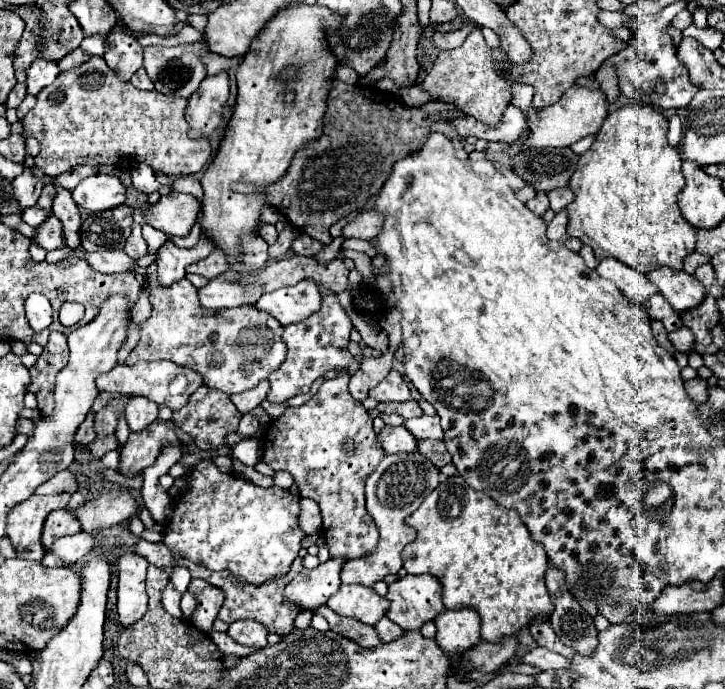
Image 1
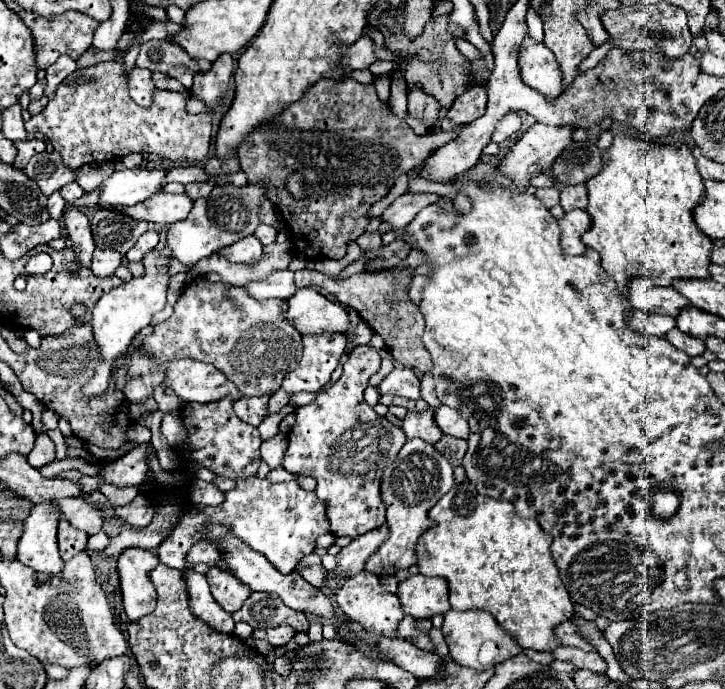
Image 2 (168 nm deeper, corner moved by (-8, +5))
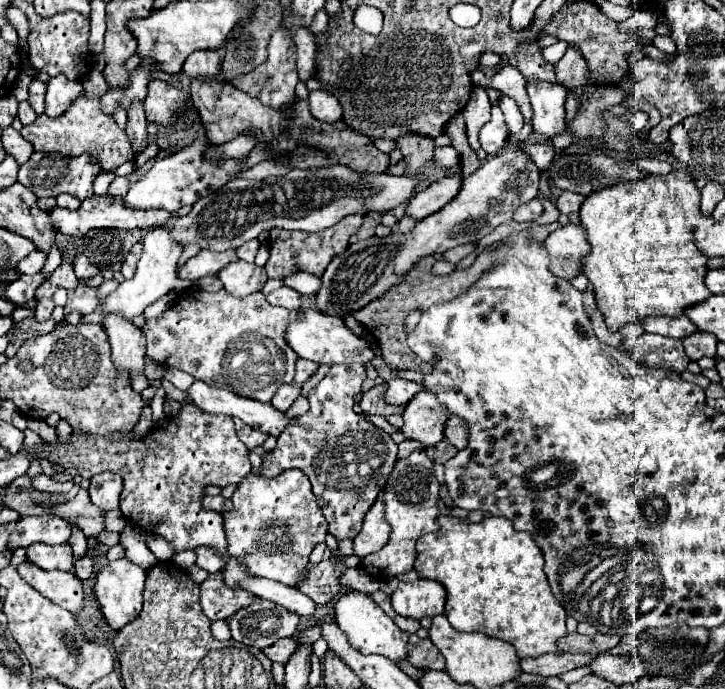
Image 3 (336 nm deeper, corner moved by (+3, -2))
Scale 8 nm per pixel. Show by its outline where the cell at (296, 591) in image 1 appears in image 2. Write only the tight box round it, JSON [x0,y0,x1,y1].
[337,524,389,578]

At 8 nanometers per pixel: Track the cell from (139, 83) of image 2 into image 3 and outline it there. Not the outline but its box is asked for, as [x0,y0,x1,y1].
[126,99,146,153]

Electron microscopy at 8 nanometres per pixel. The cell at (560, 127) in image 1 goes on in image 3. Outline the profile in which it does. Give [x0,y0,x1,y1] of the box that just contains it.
[316,149,542,317]

